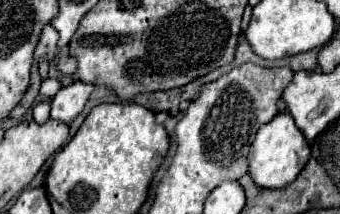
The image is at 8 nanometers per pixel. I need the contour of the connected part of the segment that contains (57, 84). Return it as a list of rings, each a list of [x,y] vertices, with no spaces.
[[[47,79],[47,81],[43,81],[43,85],[41,85],[41,95],[43,95],[45,99],[53,99],[59,89],[61,89],[61,81],[59,81],[59,79]]]

